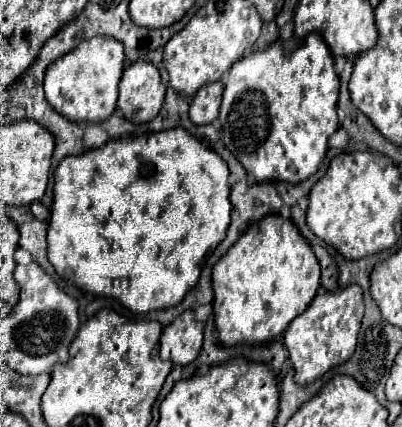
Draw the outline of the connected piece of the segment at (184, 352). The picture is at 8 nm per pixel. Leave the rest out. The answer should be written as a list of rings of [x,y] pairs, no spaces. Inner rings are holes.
[[[192,310],[182,312],[162,332],[160,338],[162,358],[178,366],[190,364],[200,352],[202,336],[204,336],[204,324],[194,318]]]

